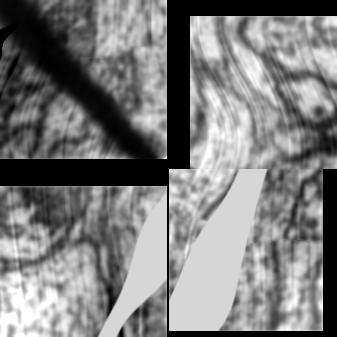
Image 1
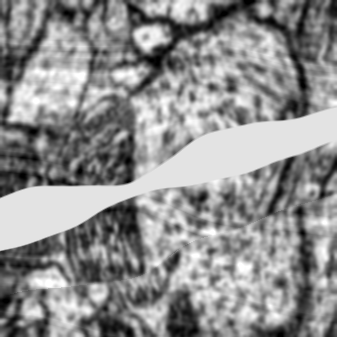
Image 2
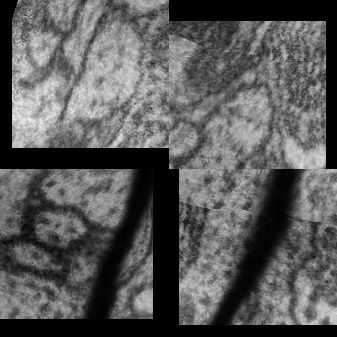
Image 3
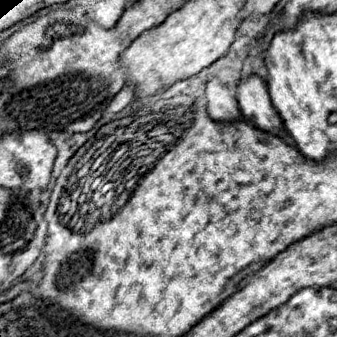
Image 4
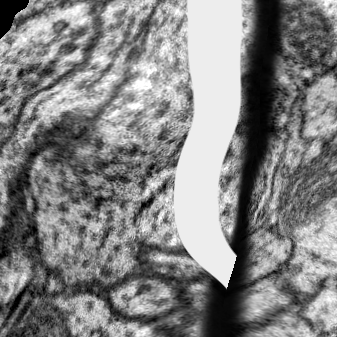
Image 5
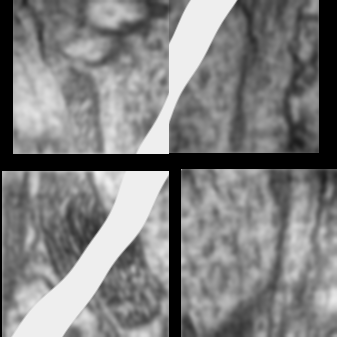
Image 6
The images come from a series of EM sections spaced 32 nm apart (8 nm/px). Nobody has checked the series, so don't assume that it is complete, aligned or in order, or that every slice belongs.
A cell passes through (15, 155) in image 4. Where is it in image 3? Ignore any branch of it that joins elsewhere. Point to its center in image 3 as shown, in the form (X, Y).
(239, 126)

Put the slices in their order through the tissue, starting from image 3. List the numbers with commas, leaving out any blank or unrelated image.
3, 5, 1, 2, 6, 4

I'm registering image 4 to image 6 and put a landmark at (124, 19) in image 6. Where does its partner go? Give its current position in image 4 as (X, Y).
(258, 117)

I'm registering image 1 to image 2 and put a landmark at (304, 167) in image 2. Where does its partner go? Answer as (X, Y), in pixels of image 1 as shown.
(272, 191)

